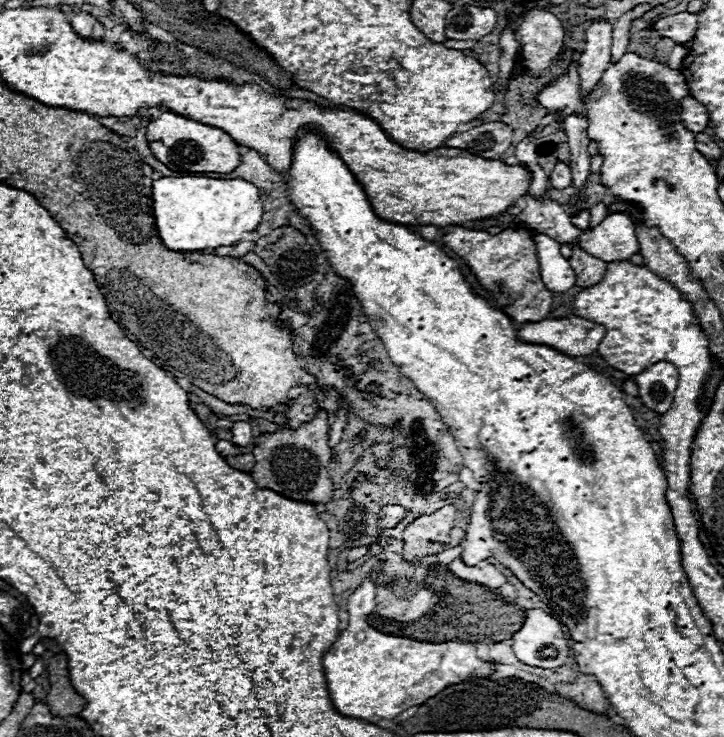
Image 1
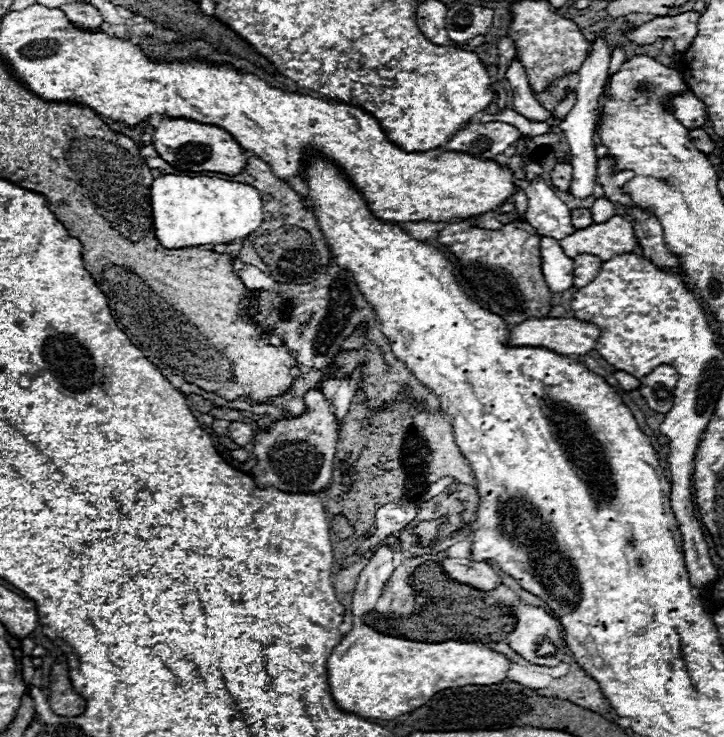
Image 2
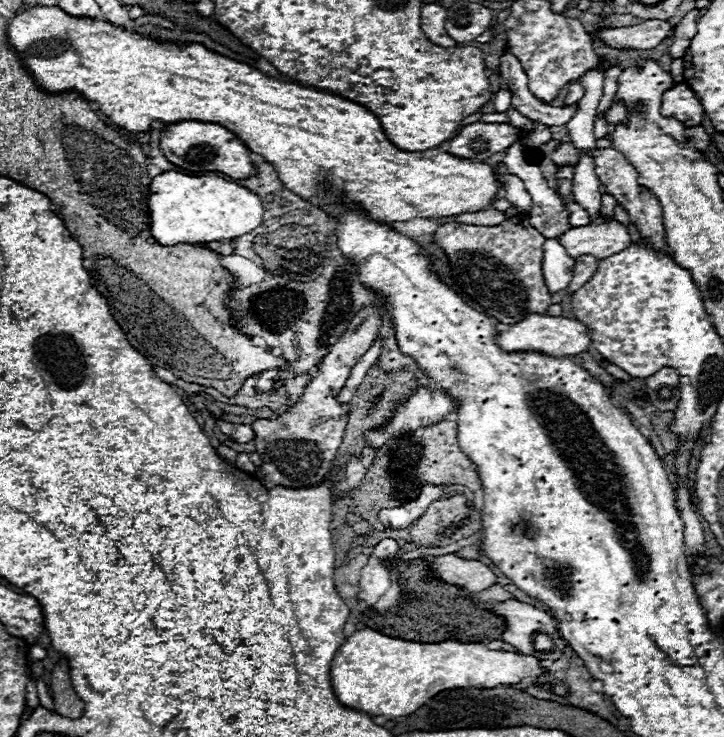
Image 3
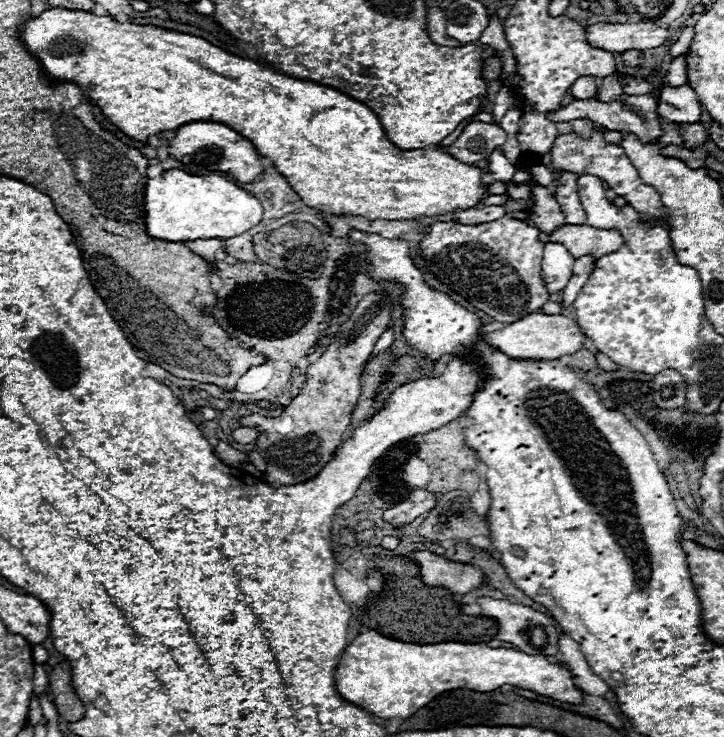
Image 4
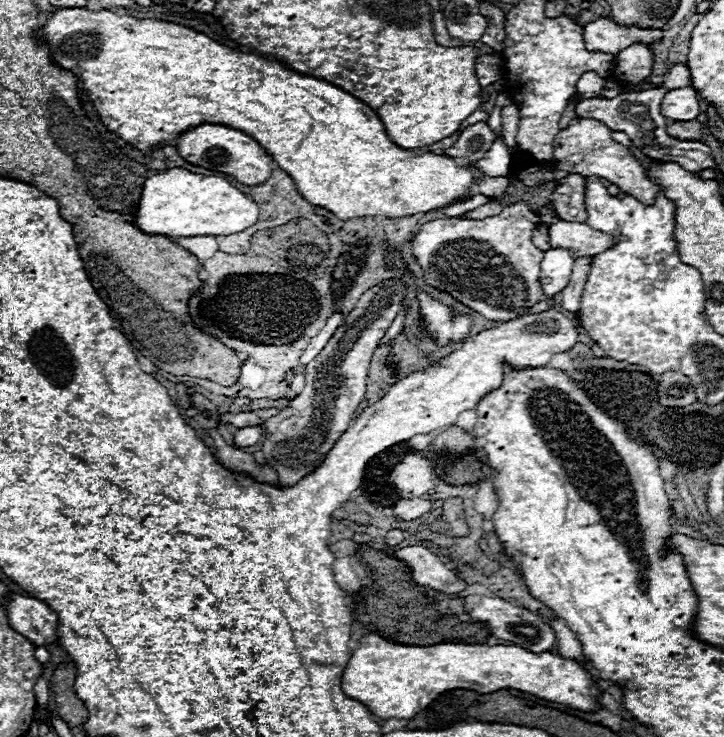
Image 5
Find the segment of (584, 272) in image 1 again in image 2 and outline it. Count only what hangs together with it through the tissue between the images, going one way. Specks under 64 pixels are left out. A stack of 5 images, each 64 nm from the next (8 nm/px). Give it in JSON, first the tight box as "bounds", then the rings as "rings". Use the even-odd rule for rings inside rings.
{"bounds":[574,254,602,288],"rings":[[[578,254],[574,258],[574,286],[582,288],[596,278],[602,268],[602,260],[592,254]]]}

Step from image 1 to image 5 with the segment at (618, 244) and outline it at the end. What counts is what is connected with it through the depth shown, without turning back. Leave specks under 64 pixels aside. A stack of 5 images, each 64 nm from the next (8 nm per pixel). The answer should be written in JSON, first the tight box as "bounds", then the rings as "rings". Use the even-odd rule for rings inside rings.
{"bounds":[548,220,614,258],"rings":[[[558,220],[548,228],[550,246],[564,246],[572,258],[596,256],[614,244],[614,238],[590,228],[586,222]]]}

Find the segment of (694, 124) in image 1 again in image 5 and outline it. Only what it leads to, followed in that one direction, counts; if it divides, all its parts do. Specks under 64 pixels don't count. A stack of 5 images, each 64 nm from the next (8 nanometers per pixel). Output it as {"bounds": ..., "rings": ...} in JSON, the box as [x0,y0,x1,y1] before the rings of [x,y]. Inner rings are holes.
{"bounds":[662,86,700,122],"rings":[[[692,86],[676,88],[666,92],[662,100],[662,114],[672,122],[688,122],[698,118],[700,106],[698,106],[698,94]]]}

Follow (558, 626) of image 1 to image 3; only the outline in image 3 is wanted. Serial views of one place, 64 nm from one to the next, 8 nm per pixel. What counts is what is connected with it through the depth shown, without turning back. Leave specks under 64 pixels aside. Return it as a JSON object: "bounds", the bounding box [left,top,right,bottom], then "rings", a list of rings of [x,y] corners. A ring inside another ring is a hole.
{"bounds":[488,600,564,660],"rings":[[[506,600],[506,602],[496,602],[488,606],[488,610],[500,614],[506,622],[506,630],[502,634],[502,640],[512,644],[520,654],[530,654],[536,656],[538,660],[558,660],[562,656],[564,648],[564,638],[558,630],[558,622],[544,610],[538,610],[530,604],[518,602],[518,600]],[[536,632],[544,632],[552,638],[554,648],[546,652],[538,652],[532,646],[532,636]]]}

